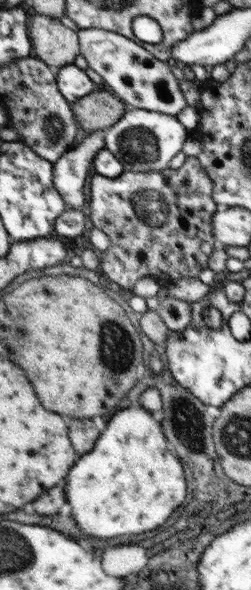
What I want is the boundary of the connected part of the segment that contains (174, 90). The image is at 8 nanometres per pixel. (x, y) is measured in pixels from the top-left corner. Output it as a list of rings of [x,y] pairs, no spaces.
[[[80,29],[76,33],[79,38],[80,54],[86,59],[88,66],[101,75],[103,84],[108,84],[114,95],[129,109],[145,109],[176,116],[188,106],[178,79],[172,74],[169,65],[156,59],[141,45],[124,35],[104,29]]]

